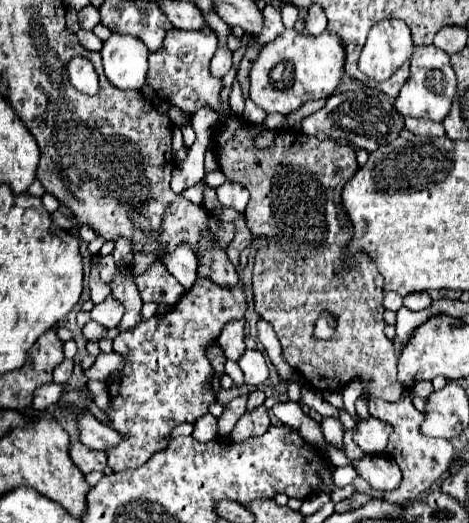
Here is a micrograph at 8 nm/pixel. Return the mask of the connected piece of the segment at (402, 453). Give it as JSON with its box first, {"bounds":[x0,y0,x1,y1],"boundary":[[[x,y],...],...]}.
{"bounds":[369,395,453,505],"boundary":[[[405,395],[395,403],[383,401],[383,399],[371,399],[369,401],[369,413],[375,419],[381,419],[385,423],[393,425],[393,433],[387,445],[387,453],[397,461],[397,465],[403,471],[403,481],[395,491],[387,491],[383,499],[387,503],[397,503],[397,505],[411,505],[419,495],[427,493],[433,483],[449,469],[449,463],[453,459],[453,443],[447,439],[431,439],[421,433],[421,423],[423,423],[423,413],[415,409],[413,397]]]}

